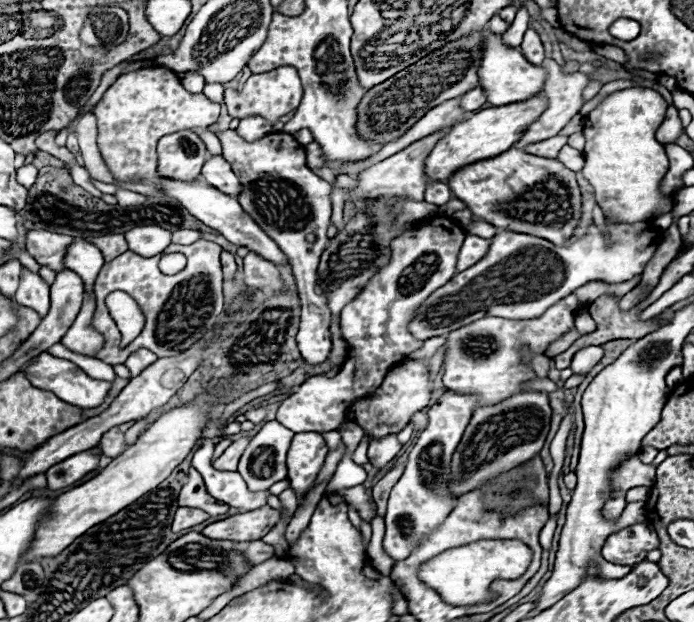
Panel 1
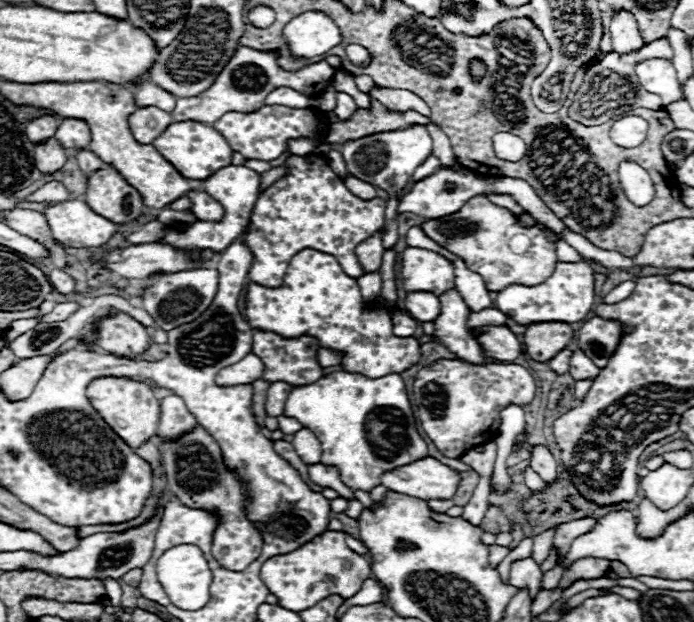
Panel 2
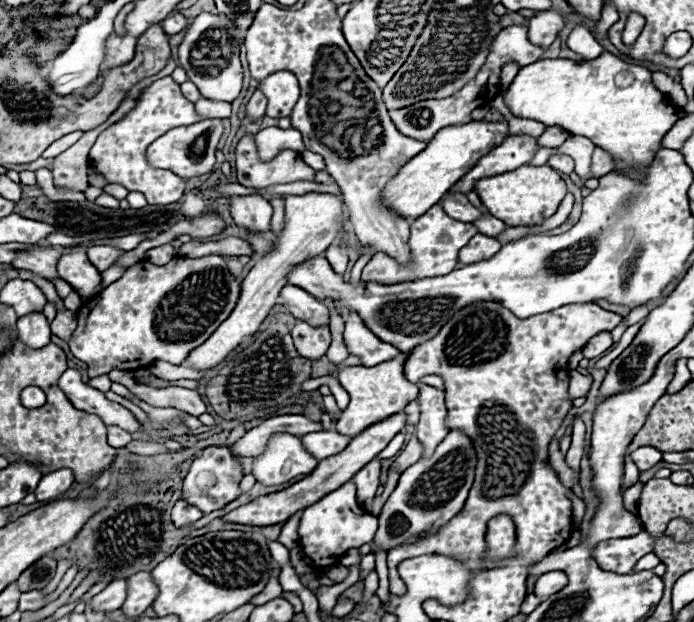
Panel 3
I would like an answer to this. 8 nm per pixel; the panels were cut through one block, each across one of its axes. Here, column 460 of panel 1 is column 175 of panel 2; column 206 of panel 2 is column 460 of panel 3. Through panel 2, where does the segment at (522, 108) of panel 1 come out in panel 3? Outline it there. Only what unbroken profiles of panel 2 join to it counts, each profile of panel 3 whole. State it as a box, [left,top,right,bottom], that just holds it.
[380,122,506,220]

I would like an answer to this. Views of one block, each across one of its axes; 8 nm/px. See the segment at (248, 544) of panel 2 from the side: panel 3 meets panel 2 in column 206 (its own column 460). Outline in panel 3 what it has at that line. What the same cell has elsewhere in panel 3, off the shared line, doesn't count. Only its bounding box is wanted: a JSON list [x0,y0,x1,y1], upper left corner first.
[372,430,476,552]

